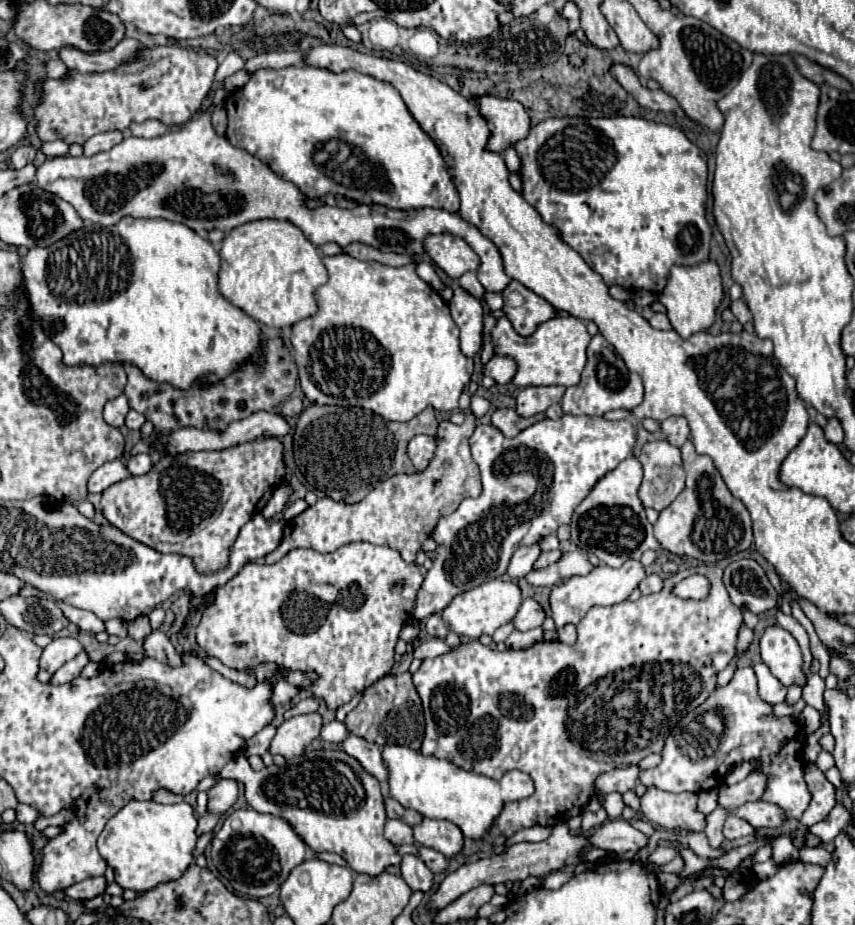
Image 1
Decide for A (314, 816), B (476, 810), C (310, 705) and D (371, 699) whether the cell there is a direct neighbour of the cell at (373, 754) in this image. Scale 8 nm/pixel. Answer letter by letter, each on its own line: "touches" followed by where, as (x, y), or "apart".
A: touches (361, 765)
B: touches (385, 766)
C: apart
D: touches (365, 738)

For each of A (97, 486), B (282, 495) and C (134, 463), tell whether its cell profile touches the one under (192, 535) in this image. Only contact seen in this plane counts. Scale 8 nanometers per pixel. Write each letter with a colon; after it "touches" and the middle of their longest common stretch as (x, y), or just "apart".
A: touches (115, 482)
B: touches (272, 494)
C: touches (146, 472)

